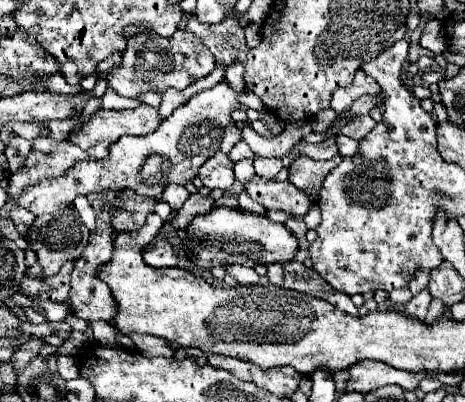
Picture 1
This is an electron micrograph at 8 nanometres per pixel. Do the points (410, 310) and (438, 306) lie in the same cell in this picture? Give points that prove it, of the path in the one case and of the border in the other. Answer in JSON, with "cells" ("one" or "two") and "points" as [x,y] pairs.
{"cells":"two","points":[[423,321],[426,317],[432,299]]}

